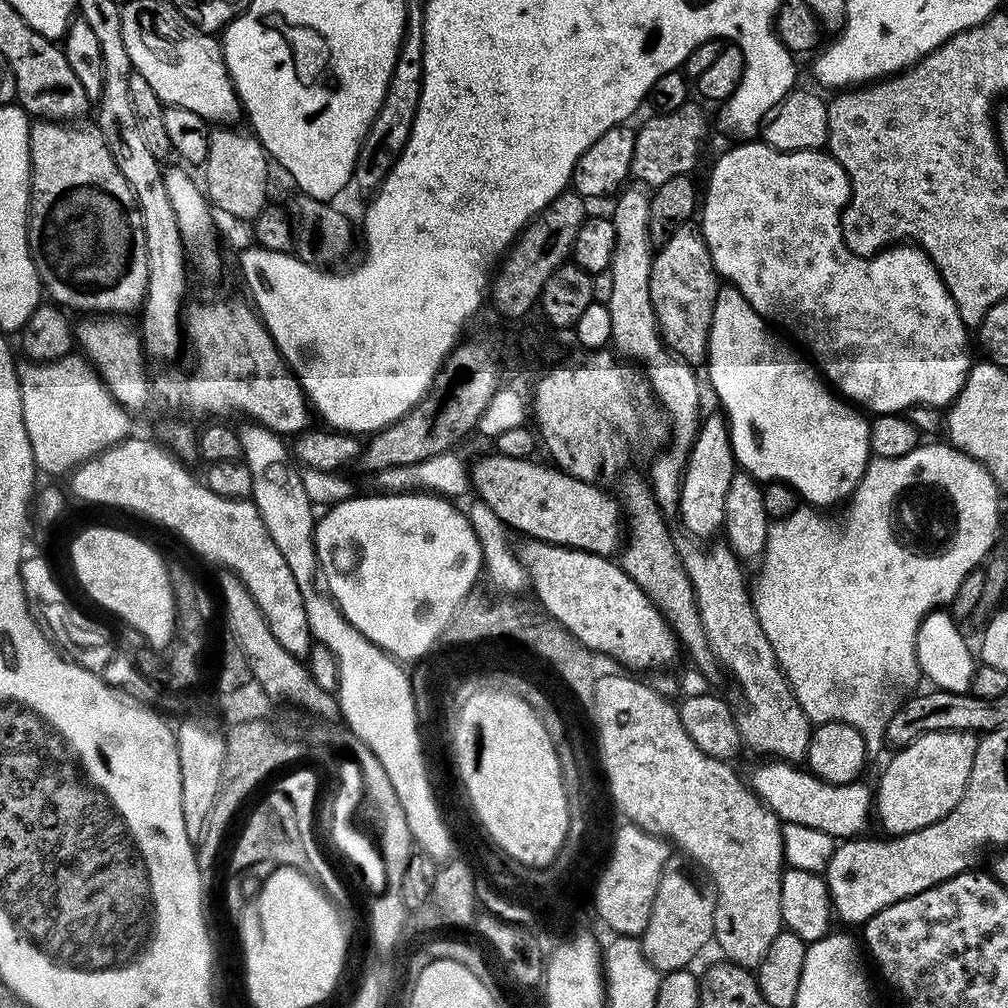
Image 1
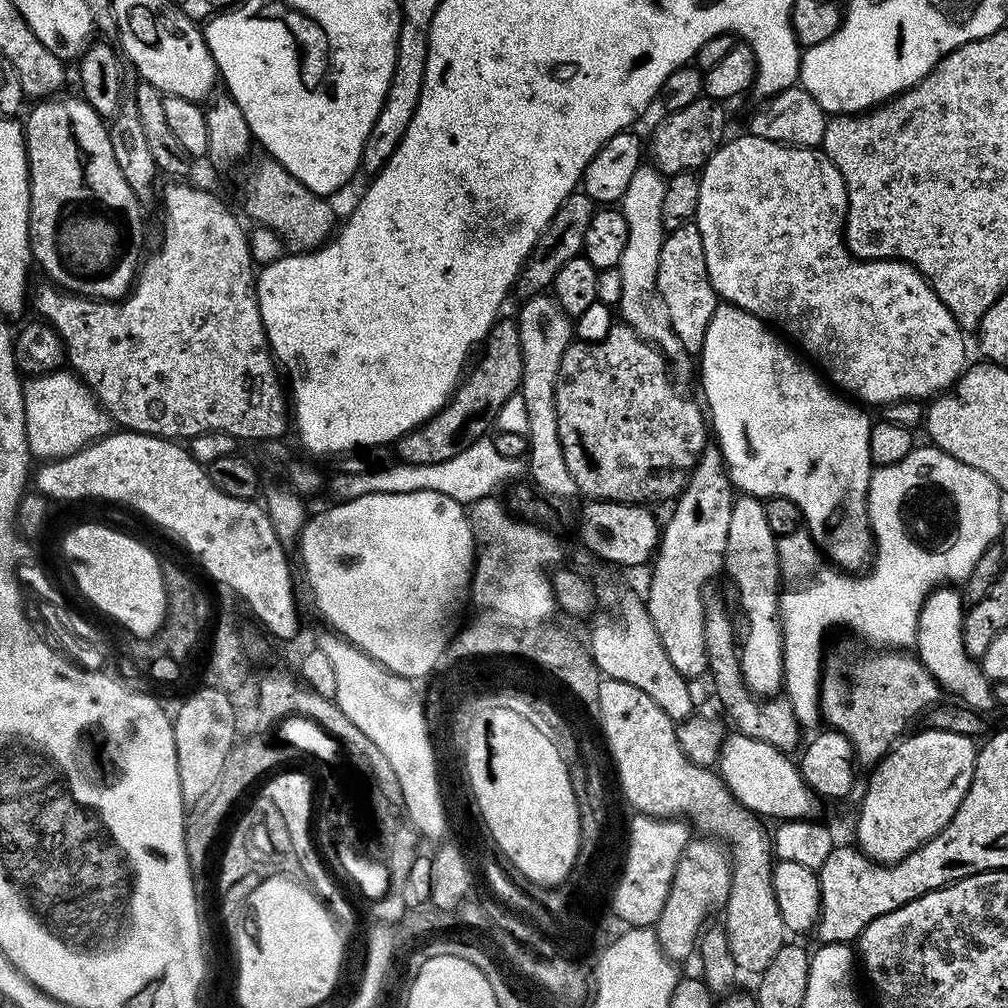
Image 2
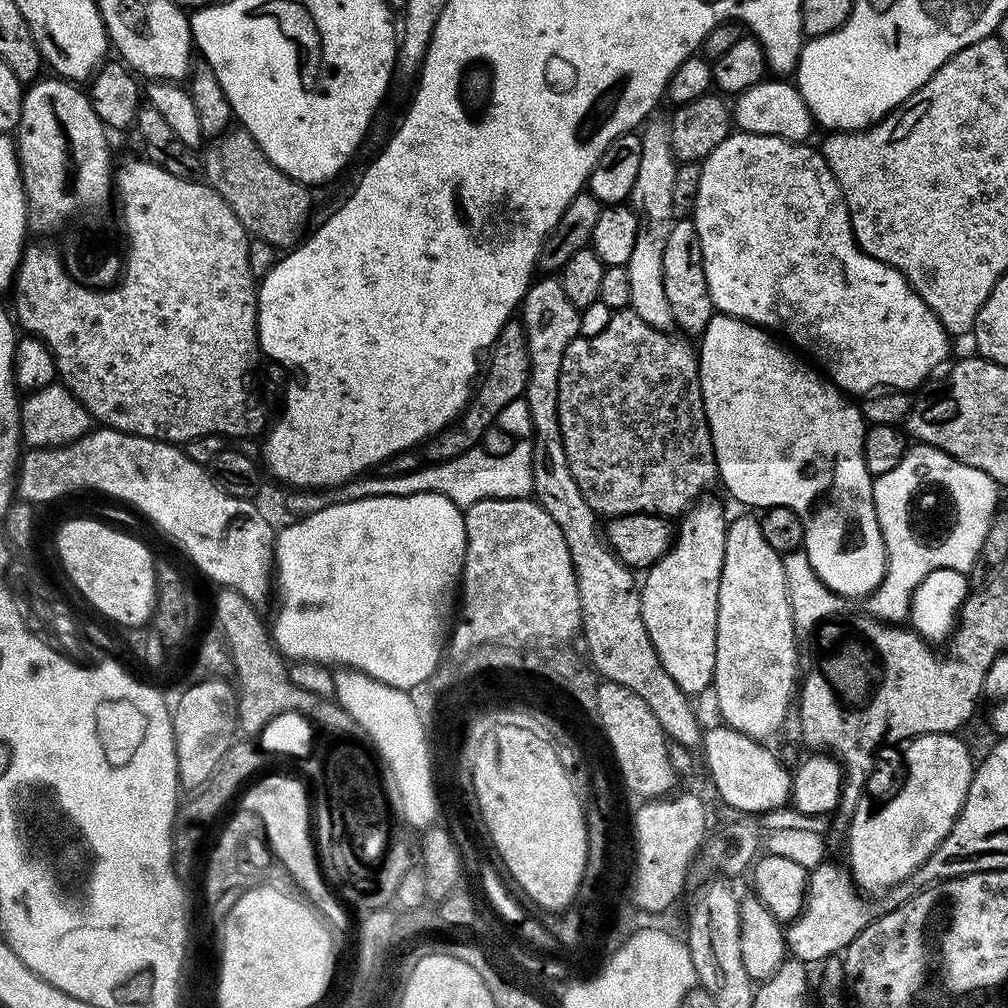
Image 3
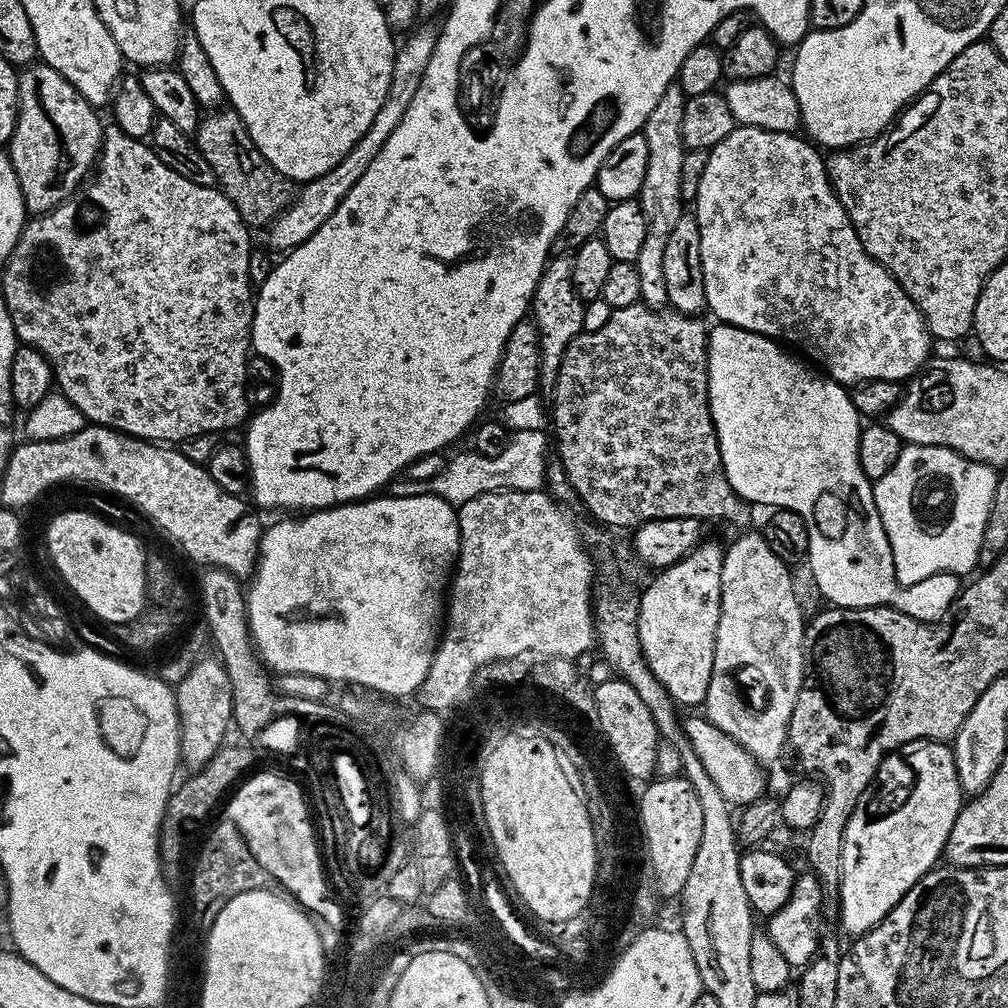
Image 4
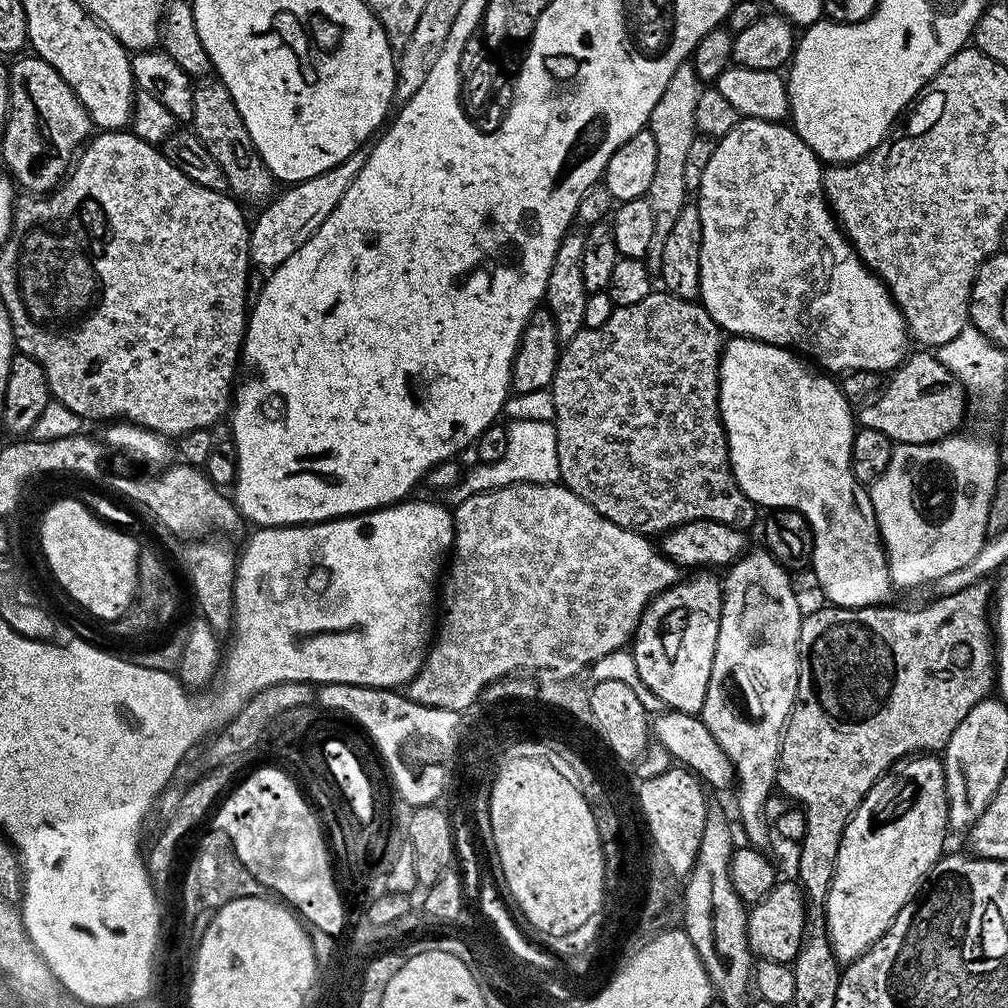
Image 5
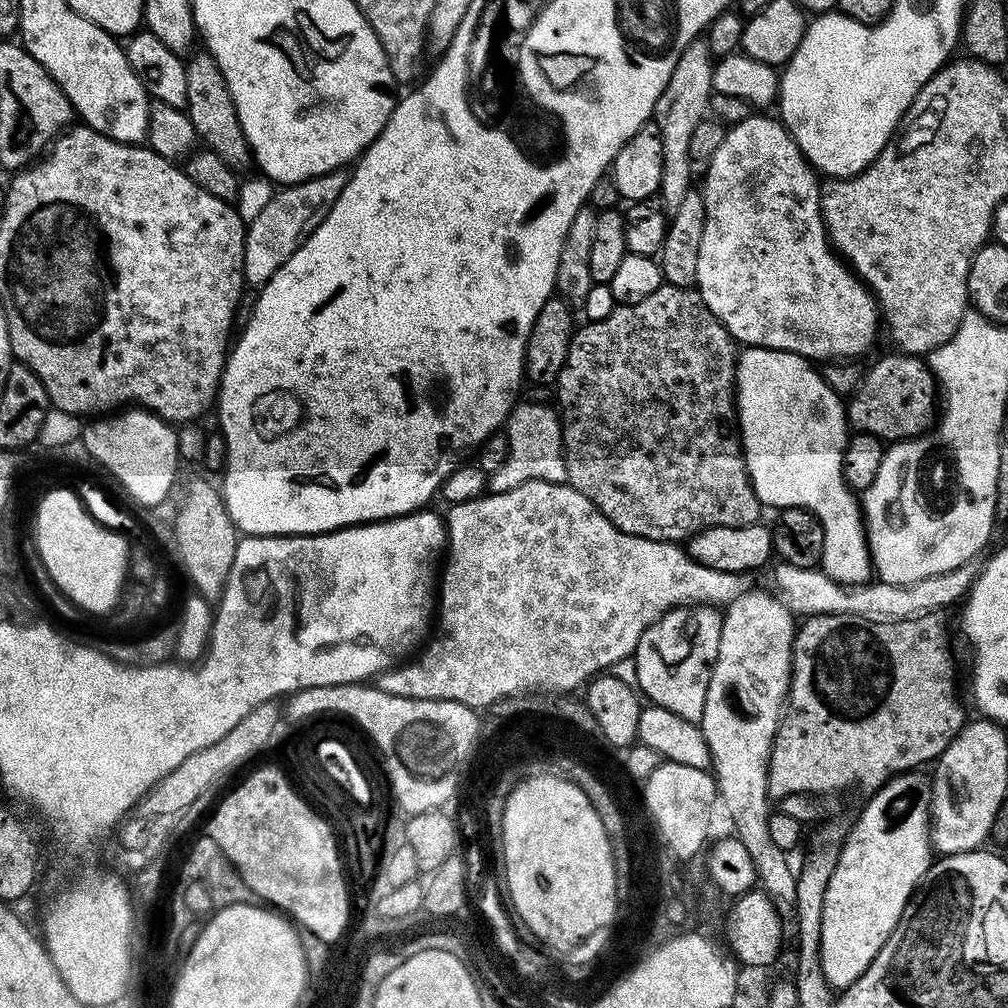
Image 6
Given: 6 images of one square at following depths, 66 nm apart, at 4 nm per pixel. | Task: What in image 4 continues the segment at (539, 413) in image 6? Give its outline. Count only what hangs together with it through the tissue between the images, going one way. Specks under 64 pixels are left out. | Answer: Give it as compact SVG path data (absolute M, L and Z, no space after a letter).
M522 430L511 435L506 450L495 458L486 458L475 450L467 450L447 461L437 475L430 479L418 480L415 478L398 478L387 487L387 493L394 497L418 497L436 496L442 498L448 504L459 508L468 501L482 494L512 491L532 492L539 491L545 483L545 470L547 468L550 452L550 440L548 444L547 433L536 430Z

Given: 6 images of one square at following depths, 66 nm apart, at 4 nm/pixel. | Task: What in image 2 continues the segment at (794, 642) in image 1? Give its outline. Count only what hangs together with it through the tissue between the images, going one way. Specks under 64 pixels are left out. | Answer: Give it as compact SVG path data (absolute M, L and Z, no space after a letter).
M913 447L912 452L902 458L902 462L879 466L873 471L868 483L868 521L872 527L874 555L870 567L863 574L849 574L825 562L807 531L797 530L777 539L782 581L780 633L784 636L782 692L790 702L801 729L816 730L822 724L820 674L822 657L826 652L824 635L828 628L841 624L880 650L904 650L907 644L908 647L915 645L920 611L928 596L937 586L956 582L952 580L967 580L970 570L974 570L974 562L982 558L990 545L997 543L1002 523L1000 487L986 474L982 474L982 470L974 470L974 466L958 462L958 458L941 448L927 447Z

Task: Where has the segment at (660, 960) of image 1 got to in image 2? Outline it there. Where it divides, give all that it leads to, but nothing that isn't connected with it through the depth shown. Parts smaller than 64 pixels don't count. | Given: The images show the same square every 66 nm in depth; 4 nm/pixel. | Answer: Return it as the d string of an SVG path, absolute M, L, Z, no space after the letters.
M689 839L686 850L682 850L682 858L678 858L678 866L670 882L670 894L666 894L666 906L662 906L662 914L654 925L656 940L669 960L681 962L691 952L693 955L697 951L700 933L709 923L708 911L728 903L732 889L732 865L729 853L715 839Z

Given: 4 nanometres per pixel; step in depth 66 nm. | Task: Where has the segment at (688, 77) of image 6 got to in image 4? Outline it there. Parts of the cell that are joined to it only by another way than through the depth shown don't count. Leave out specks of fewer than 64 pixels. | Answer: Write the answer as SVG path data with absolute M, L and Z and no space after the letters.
M673 82L666 94L658 98L658 106L650 110L650 118L646 118L642 129L646 138L646 150L650 150L650 159L646 161L646 178L642 181L642 190L638 197L642 214L646 214L646 239L642 242L642 250L638 250L638 258L634 263L642 285L640 299L653 310L663 309L668 304L666 277L662 274L662 257L670 233L674 231L674 225L686 208L685 201L680 198L682 158L686 151L682 134L685 99L679 83Z

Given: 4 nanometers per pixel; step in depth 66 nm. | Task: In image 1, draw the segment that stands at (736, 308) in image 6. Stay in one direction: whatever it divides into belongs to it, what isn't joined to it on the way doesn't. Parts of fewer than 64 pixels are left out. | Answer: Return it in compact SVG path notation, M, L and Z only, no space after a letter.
M740 142L737 143L737 145L737 148L732 148L729 152L724 152L717 158L716 165L713 166L712 173L708 176L708 189L706 189L705 192L703 189L702 192L702 211L698 216L698 227L700 231L704 233L704 241L710 250L710 258L712 259L712 265L716 267L717 277L719 277L721 281L727 282L731 287L737 288L742 294L742 298L746 298L746 302L750 302L750 306L763 320L767 320L769 325L775 326L777 329L785 328L785 330L801 344L801 346L799 345L801 349L808 348L809 353L807 352L807 355L814 361L815 367L822 373L823 379L827 381L845 401L851 402L861 409L869 408L869 413L872 414L883 414L886 412L900 414L909 408L913 408L915 404L929 404L932 408L938 409L943 409L945 406L951 404L952 399L962 390L962 386L968 377L968 370L970 367L970 359L968 360L969 329L962 322L962 318L958 314L958 306L954 302L950 290L945 286L944 279L940 277L940 272L932 265L932 259L926 255L924 249L919 246L913 246L908 242L901 242L891 248L884 249L883 252L878 253L876 256L866 257L854 255L846 246L846 242L842 238L842 230L840 229L840 214L848 207L848 200L852 197L852 183L848 181L846 170L842 170L842 166L833 156L828 155L827 151L824 150L817 150L814 152L779 152L777 148L771 148L770 145L763 142Z

